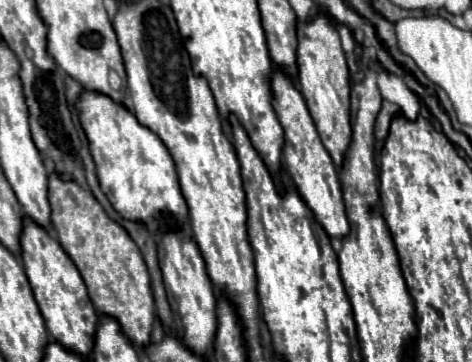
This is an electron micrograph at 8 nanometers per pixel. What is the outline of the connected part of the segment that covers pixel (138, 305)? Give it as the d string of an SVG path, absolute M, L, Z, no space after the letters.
M54 171L48 177L48 199L52 207L52 231L62 249L76 263L94 307L104 315L116 317L134 345L148 345L156 321L156 305L152 299L148 269L136 243L124 227L106 215L92 191L74 185L74 181L62 181Z

